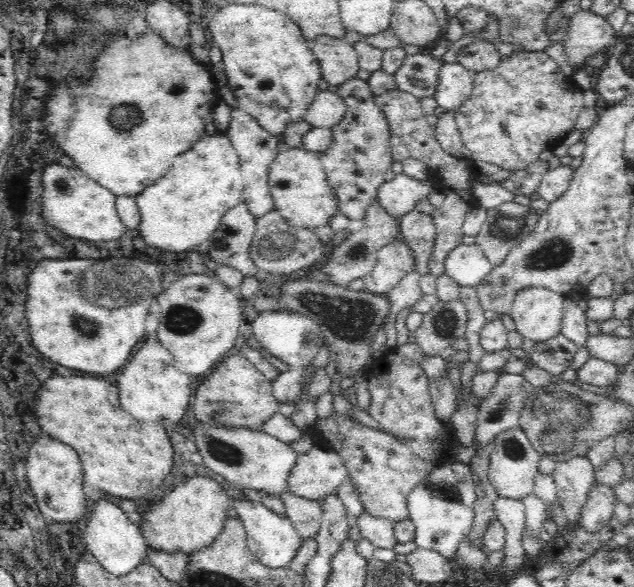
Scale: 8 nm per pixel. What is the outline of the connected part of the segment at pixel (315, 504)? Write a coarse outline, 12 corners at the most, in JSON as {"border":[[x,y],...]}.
{"border":[[281,493],[302,540],[320,531],[322,502]]}

